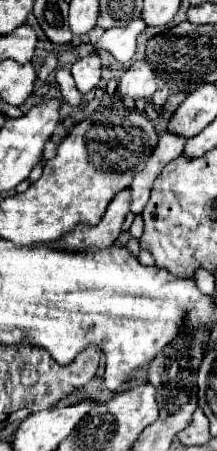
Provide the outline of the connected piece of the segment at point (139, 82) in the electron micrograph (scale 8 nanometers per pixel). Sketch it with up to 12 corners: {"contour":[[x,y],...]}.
{"contour":[[147,61],[131,65],[119,81],[121,99],[151,99],[157,91]]}

